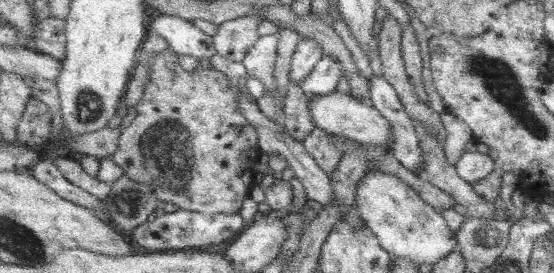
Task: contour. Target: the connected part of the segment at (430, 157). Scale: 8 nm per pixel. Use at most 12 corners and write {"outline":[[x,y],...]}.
{"outline":[[410,117],[425,161],[421,177],[471,217],[494,219],[488,202],[446,160],[444,146]]}

